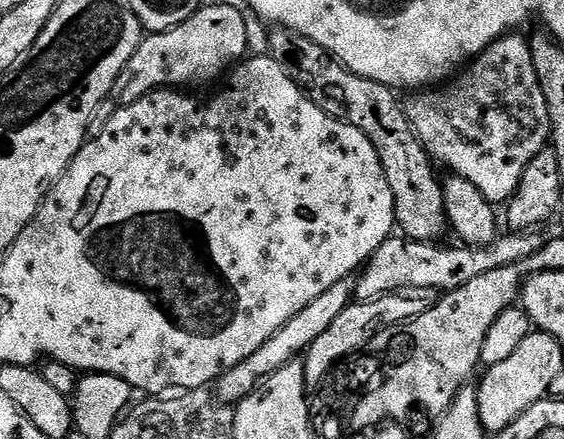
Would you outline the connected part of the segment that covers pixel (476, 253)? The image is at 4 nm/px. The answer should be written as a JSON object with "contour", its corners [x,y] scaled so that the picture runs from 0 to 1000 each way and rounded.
{"contour":[[[901,526],[883,535],[865,558],[844,565],[785,567],[785,556],[762,549],[729,549],[715,535],[697,535],[683,544],[677,563],[637,615],[629,633],[629,683],[651,690],[681,677],[686,667],[720,667],[725,663],[761,663],[780,658],[782,670],[816,658],[833,636],[848,636],[862,617],[883,617],[890,608],[920,604],[926,590],[947,581],[961,556],[959,533],[950,526]]]}

